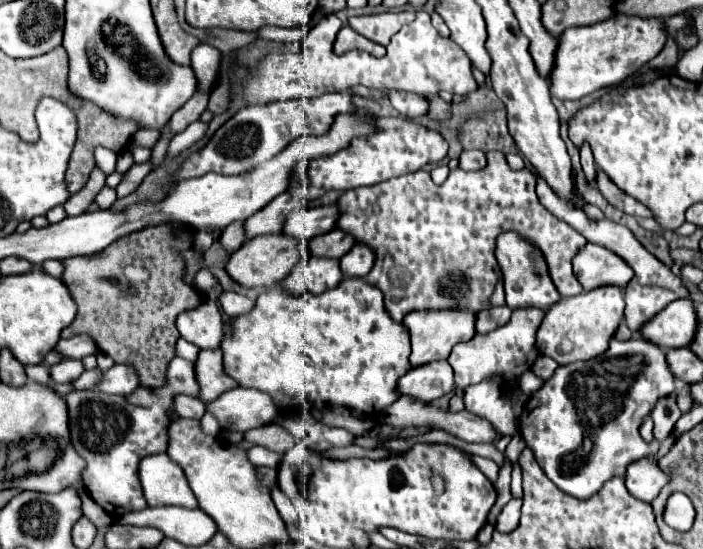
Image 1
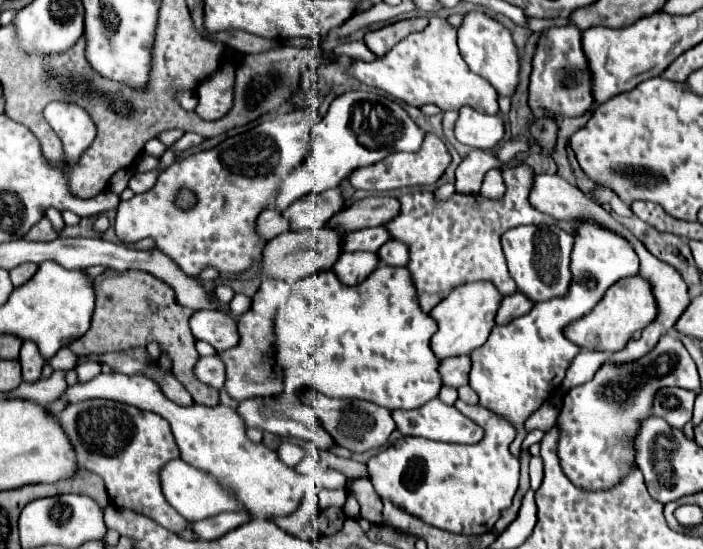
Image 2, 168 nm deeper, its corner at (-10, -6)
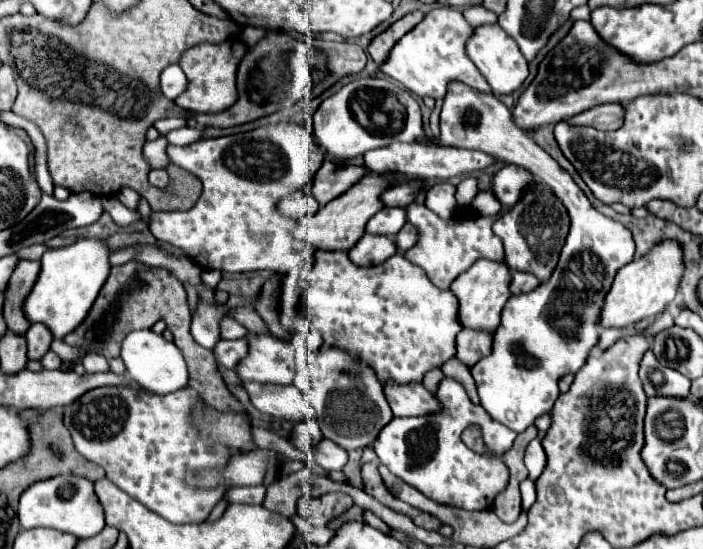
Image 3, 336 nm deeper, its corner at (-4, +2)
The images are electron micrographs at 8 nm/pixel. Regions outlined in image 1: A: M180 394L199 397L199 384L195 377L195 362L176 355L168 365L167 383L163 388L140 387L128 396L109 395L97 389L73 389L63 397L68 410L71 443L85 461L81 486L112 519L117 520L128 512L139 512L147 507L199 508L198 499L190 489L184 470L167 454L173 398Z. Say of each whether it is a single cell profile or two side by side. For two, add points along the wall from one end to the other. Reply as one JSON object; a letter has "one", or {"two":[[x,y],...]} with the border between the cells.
{"A":{"two":[[166,453],[159,452],[146,455],[138,464],[138,477],[148,506]]}}

